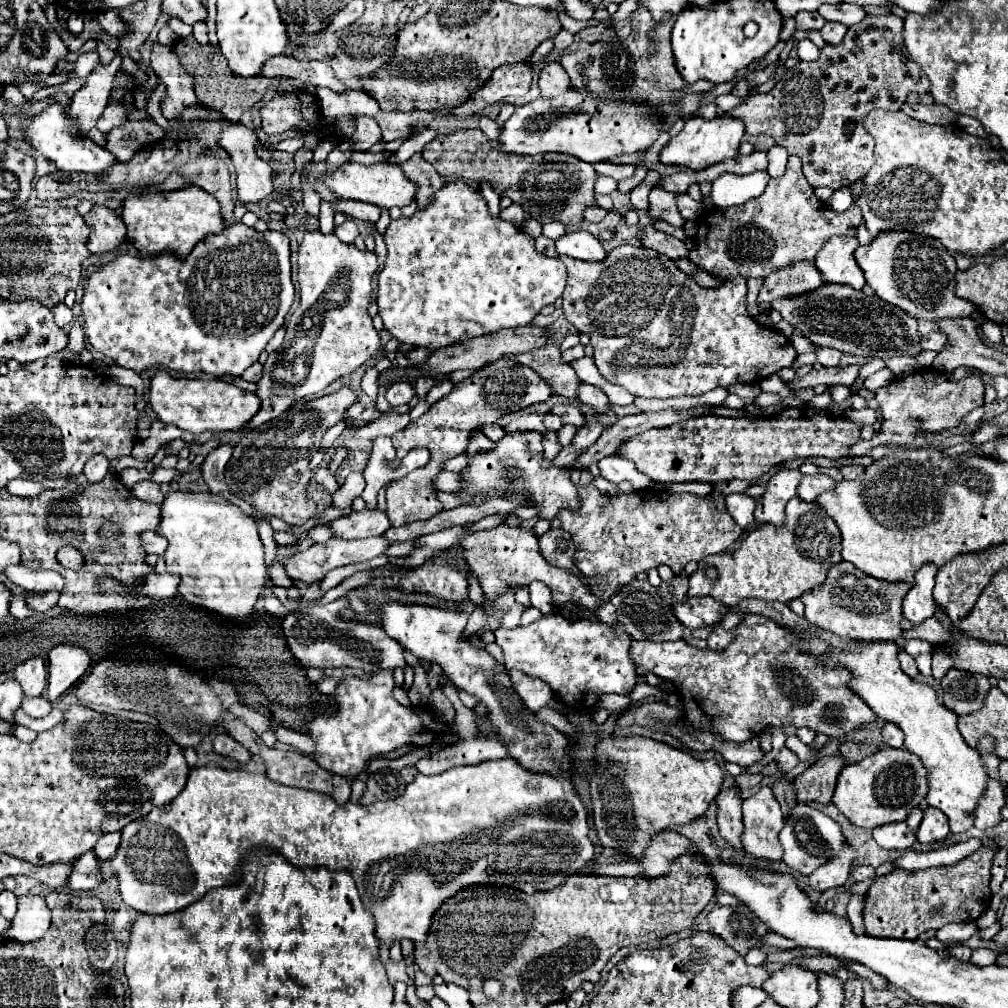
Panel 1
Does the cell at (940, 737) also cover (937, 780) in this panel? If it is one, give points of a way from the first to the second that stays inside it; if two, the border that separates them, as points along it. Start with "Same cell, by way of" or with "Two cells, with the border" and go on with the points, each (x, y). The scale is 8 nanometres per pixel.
Same cell, by way of (956, 758)

